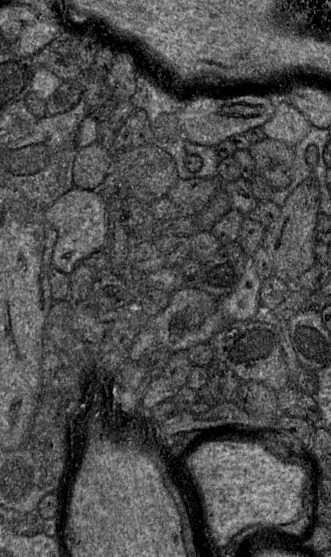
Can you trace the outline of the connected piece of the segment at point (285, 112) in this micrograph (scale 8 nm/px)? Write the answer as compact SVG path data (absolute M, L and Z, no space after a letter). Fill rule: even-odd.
M280 100L275 102L273 116L261 129L265 137L283 141L294 147L307 135L310 127L310 122L297 108Z

